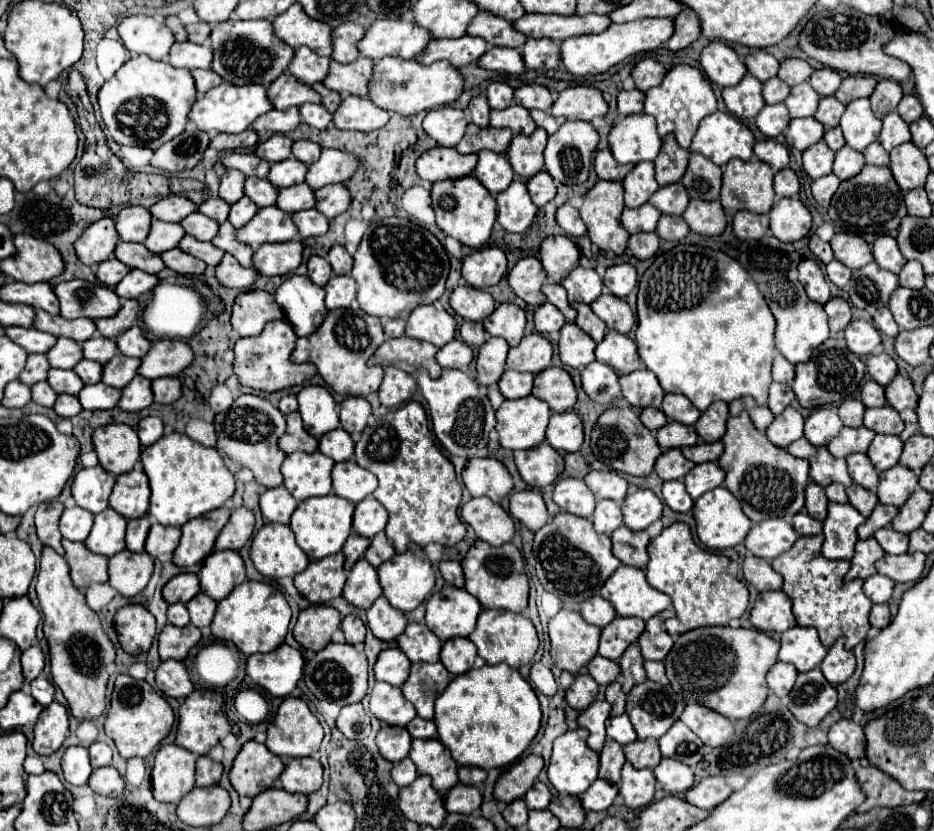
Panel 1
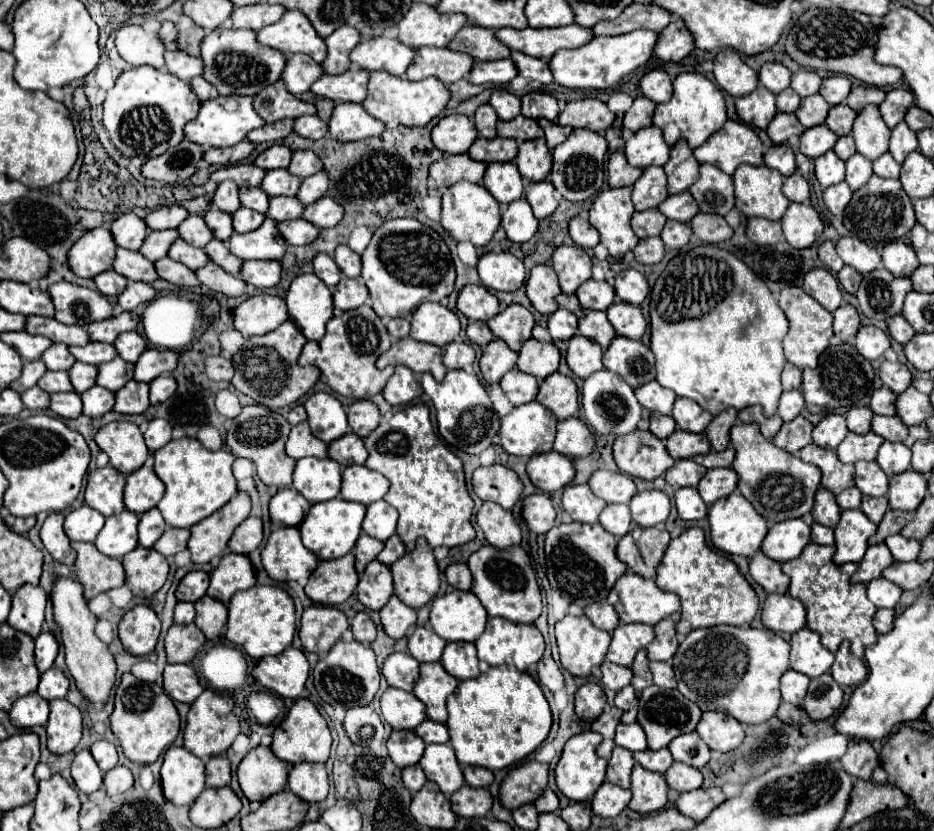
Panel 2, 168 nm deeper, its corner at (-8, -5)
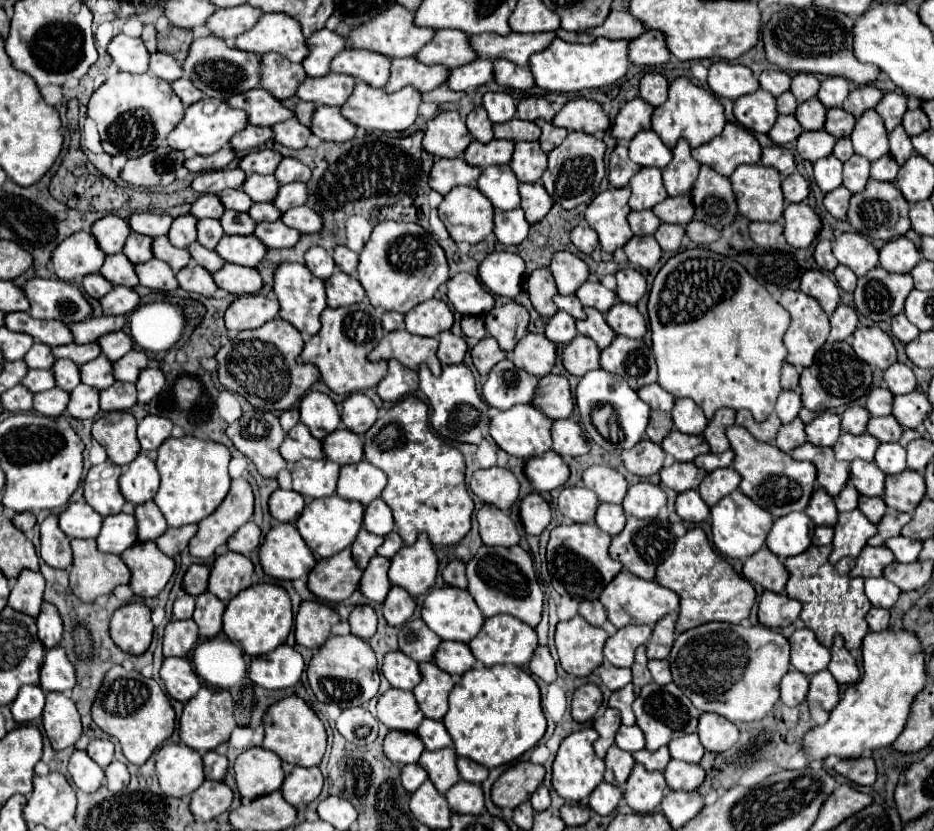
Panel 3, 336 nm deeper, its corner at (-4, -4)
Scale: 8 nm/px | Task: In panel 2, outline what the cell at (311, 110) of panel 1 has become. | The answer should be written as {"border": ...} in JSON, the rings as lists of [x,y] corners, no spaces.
{"border":[[[300,116],[294,120],[294,132],[308,140],[320,140],[326,136],[326,122],[322,122],[318,116]]]}

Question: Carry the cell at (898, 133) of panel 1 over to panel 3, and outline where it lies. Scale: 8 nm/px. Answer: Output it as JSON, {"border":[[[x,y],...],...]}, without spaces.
{"border":[[[898,125],[898,127],[888,135],[888,139],[890,139],[890,155],[896,159],[898,165],[904,165],[906,159],[914,153],[914,147],[912,147],[910,137],[906,135],[904,127]]]}

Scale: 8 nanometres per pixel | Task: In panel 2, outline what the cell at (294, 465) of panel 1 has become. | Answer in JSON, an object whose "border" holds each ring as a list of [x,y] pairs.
{"border":[[[300,458],[294,470],[294,488],[310,502],[332,500],[340,492],[340,464],[330,458]]]}

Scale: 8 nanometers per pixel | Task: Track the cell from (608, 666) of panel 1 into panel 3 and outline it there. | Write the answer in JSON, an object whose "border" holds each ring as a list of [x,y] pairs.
{"border":[[[606,661],[598,667],[598,675],[610,691],[616,691],[616,689],[620,689],[620,687],[624,687],[632,681],[630,669],[618,669],[618,667],[614,667],[612,663],[606,663]]]}

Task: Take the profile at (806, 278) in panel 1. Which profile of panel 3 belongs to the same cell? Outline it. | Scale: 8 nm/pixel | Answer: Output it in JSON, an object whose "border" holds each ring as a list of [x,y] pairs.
{"border":[[[806,271],[802,275],[802,283],[800,283],[800,289],[814,297],[822,309],[830,315],[836,305],[840,303],[840,291],[838,291],[838,285],[834,279],[830,279],[830,275],[822,273],[822,271]]]}

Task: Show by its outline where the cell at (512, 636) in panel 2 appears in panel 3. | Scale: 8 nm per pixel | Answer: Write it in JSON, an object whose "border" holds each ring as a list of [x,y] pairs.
{"border":[[[494,615],[484,621],[480,633],[468,645],[474,651],[474,657],[480,659],[486,667],[496,665],[496,663],[510,663],[510,665],[522,667],[534,655],[538,647],[538,637],[536,637],[536,631],[530,625],[526,625],[524,621],[512,615]]]}

